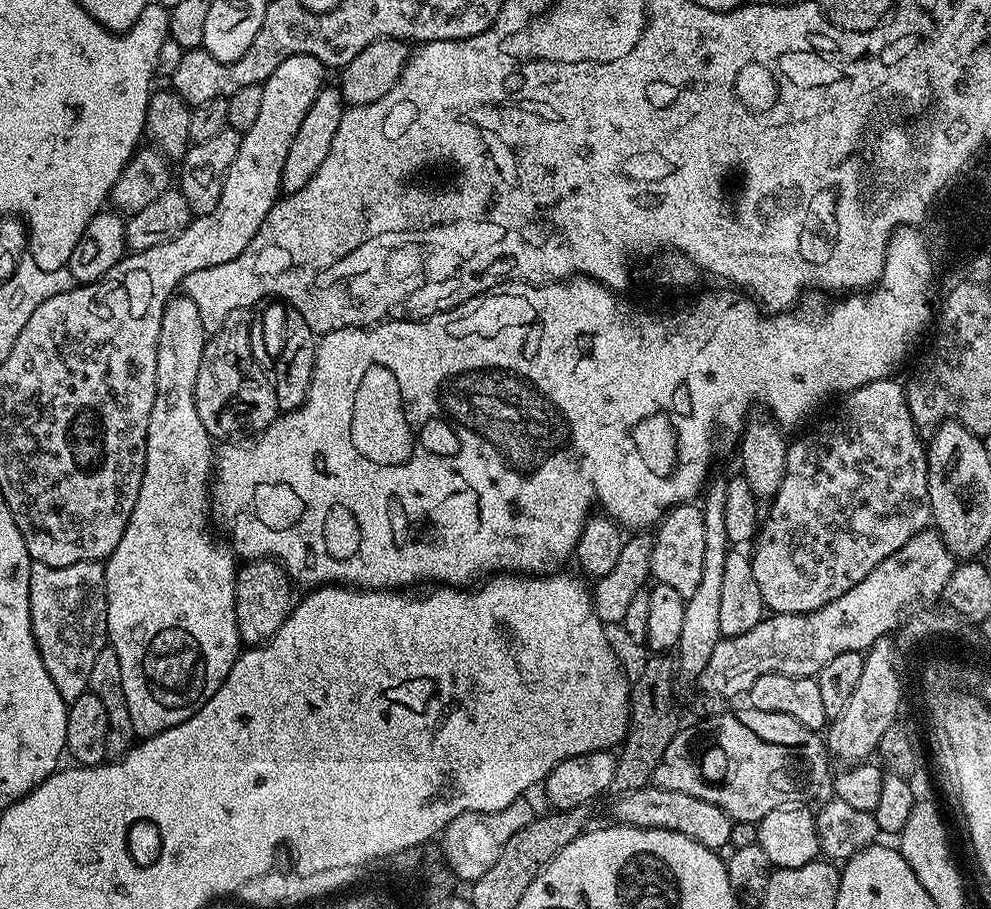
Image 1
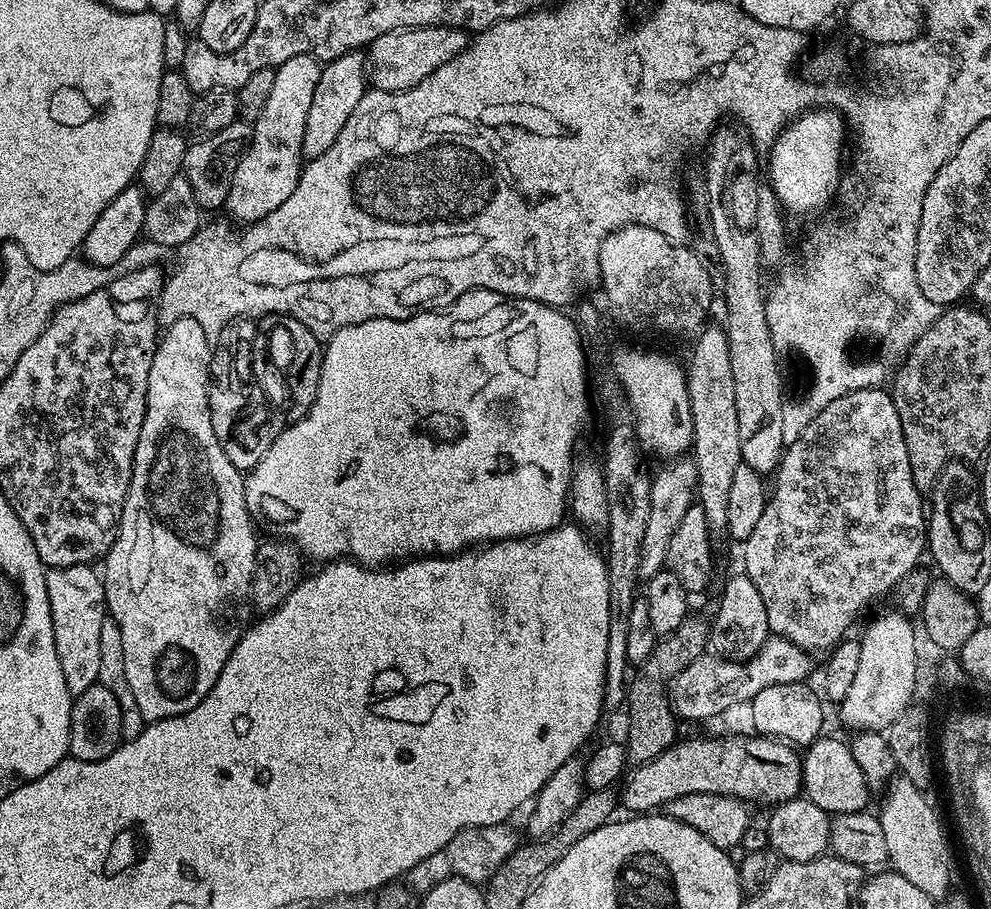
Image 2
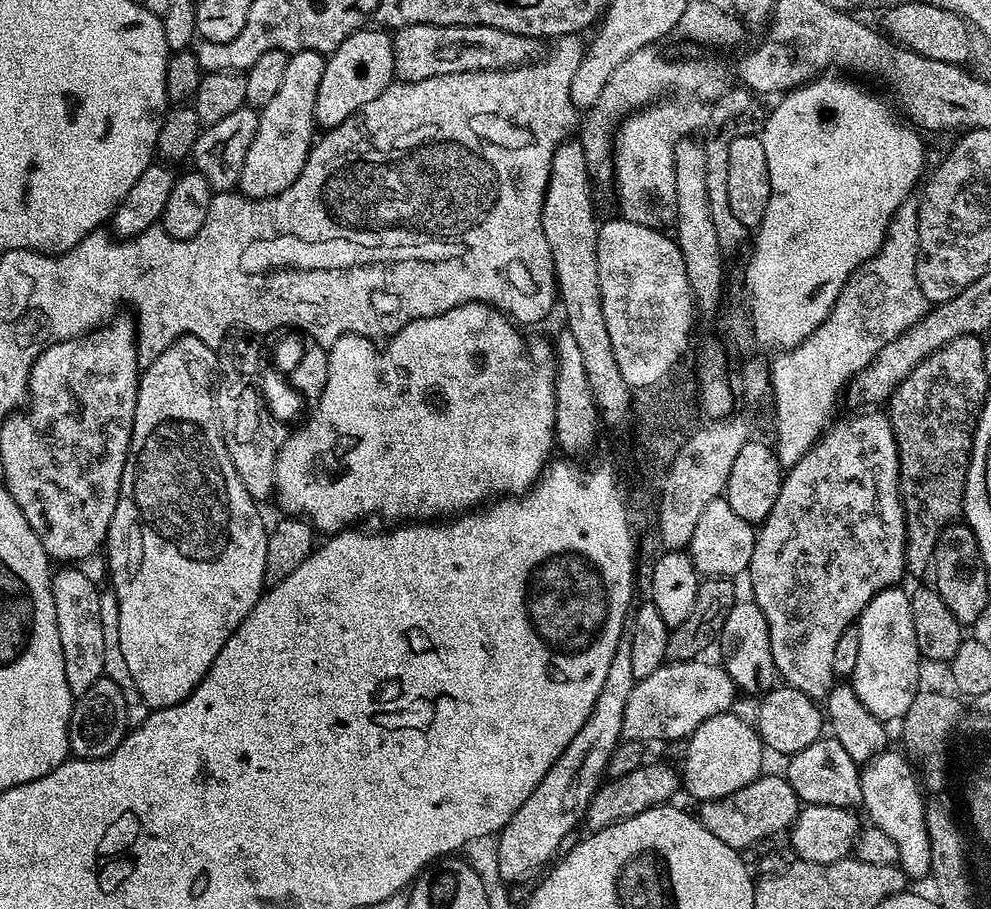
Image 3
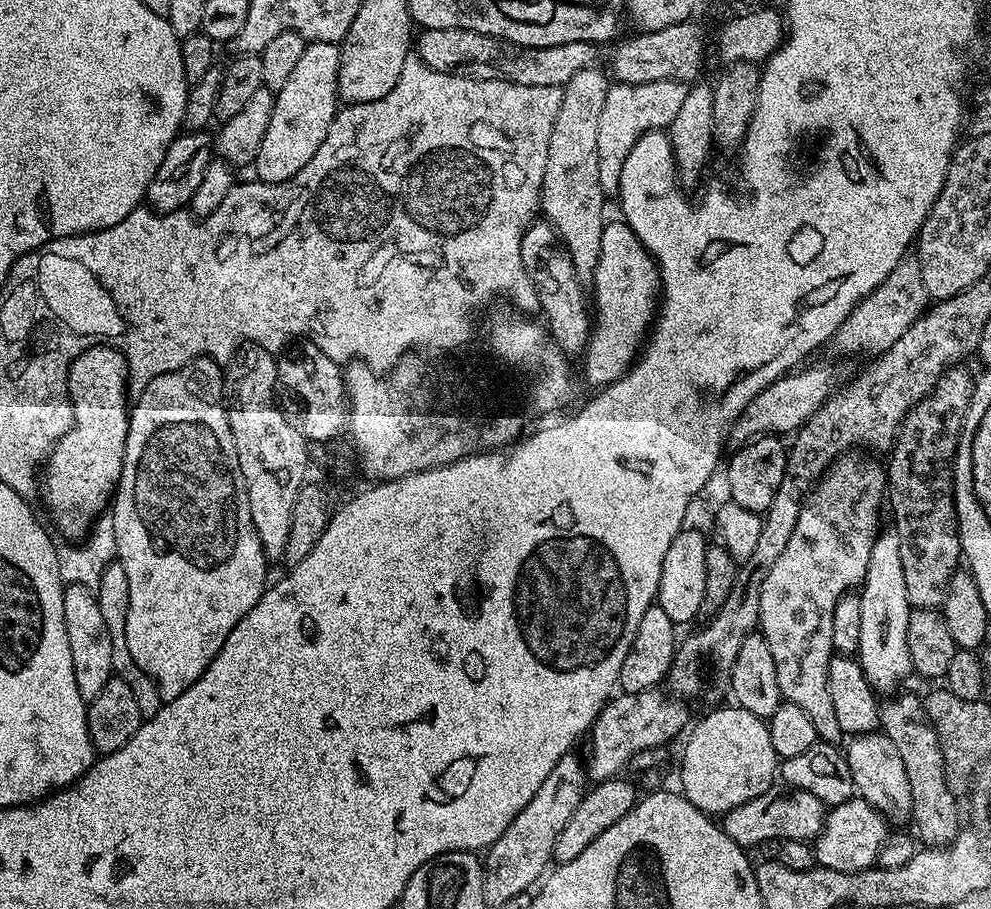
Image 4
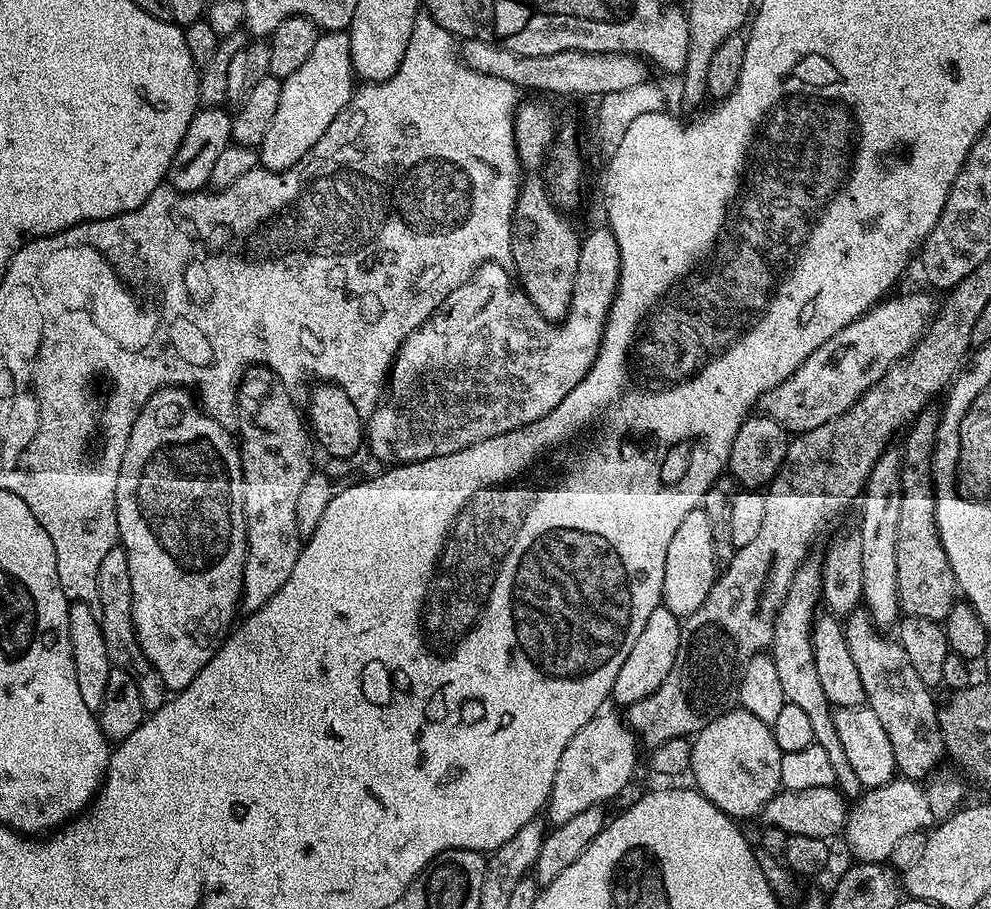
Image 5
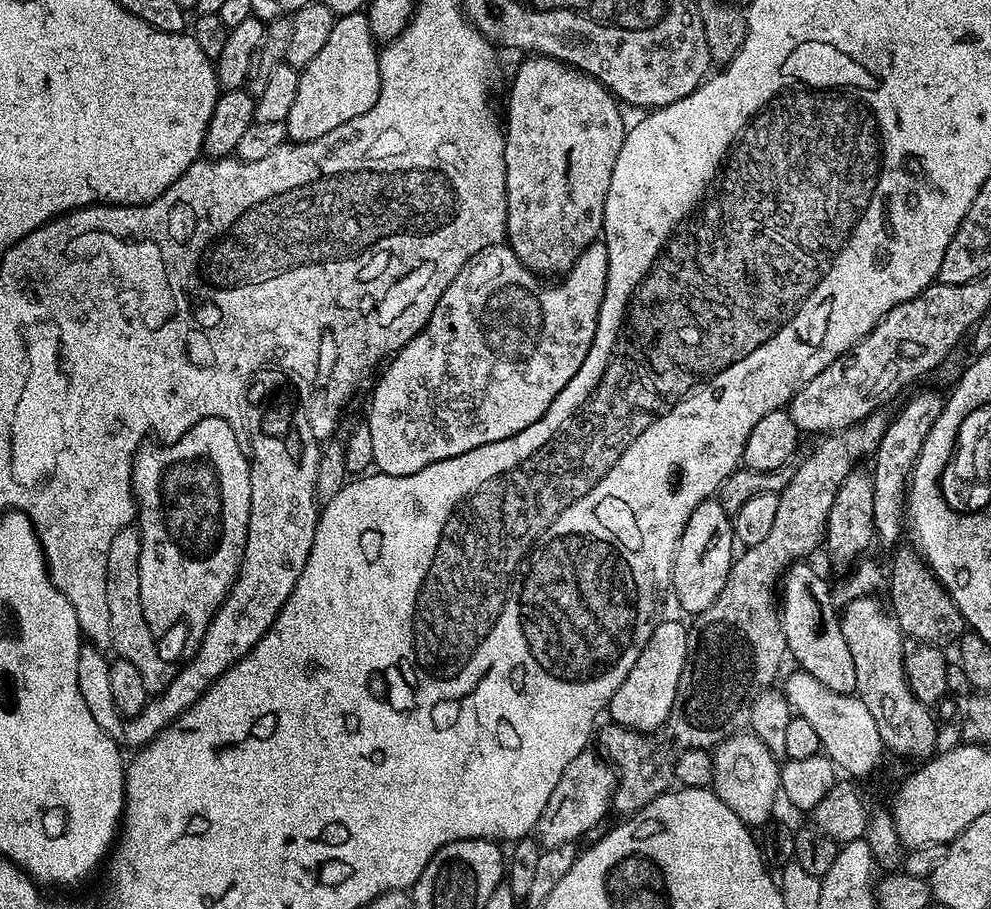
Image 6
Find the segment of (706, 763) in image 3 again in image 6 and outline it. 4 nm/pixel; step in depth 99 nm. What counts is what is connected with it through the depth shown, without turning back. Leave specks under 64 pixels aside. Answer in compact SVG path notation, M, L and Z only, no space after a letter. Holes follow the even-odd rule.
M751 732L736 733L716 746L713 751L715 770L712 789L744 824L765 825L772 817L776 800L780 798L780 762L759 738Z

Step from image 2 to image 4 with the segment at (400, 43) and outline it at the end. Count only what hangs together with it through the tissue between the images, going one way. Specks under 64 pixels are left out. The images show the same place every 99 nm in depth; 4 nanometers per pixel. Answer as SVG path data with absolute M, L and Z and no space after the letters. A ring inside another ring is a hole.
M425 28L418 36L418 55L433 72L448 72L452 76L469 76L471 80L501 80L518 86L554 86L563 88L578 70L586 70L597 63L597 45L586 42L566 42L562 46L523 48L507 44L492 36L483 36L461 28Z

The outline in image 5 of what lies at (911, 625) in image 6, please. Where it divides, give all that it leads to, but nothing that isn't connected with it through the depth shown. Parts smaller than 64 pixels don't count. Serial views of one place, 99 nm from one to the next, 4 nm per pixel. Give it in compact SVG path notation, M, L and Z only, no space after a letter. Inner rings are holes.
M925 410L916 417L911 427L912 441L908 453L903 453L907 467L903 469L904 501L898 522L898 596L900 611L905 617L924 618L935 622L947 619L958 603L958 589L954 570L942 546L942 538L936 521L936 489L932 483L930 465L936 446L938 416Z

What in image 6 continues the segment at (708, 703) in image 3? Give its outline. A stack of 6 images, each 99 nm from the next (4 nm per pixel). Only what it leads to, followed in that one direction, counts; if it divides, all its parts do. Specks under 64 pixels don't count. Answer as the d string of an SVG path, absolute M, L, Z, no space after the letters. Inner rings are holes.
M585 750L562 770L562 778L558 778L558 786L554 786L554 794L546 801L546 810L542 810L542 818L538 818L534 829L535 839L545 849L560 848L564 844L576 844L579 836L584 836L607 812L610 812L612 791L616 789L614 769L603 755L595 751Z

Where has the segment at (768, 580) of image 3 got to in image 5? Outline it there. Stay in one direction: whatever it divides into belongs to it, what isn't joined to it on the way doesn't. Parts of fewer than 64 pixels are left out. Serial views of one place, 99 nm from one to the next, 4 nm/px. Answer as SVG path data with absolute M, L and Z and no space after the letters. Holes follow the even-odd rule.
M805 563L792 580L792 588L776 616L770 657L778 670L778 679L782 681L785 701L805 712L813 726L816 744L826 750L830 762L834 765L835 787L839 788L845 797L860 798L864 796L866 789L862 782L858 782L858 774L854 774L850 758L846 758L846 746L842 746L842 738L838 738L838 730L834 726L834 706L822 690L822 682L818 679L818 666L814 664L812 634L818 619L816 607L819 609L822 604L822 568L819 563L812 563Z

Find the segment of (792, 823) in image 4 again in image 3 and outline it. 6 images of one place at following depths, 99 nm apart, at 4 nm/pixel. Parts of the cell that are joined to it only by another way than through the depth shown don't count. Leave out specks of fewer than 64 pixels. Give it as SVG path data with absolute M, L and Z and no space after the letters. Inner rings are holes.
M761 774L741 789L726 794L725 797L705 800L699 805L698 819L714 838L726 842L726 846L737 850L748 850L759 839L775 837L780 832L791 827L797 812L802 807L801 801L796 799L794 790L788 785L783 775L767 776Z

